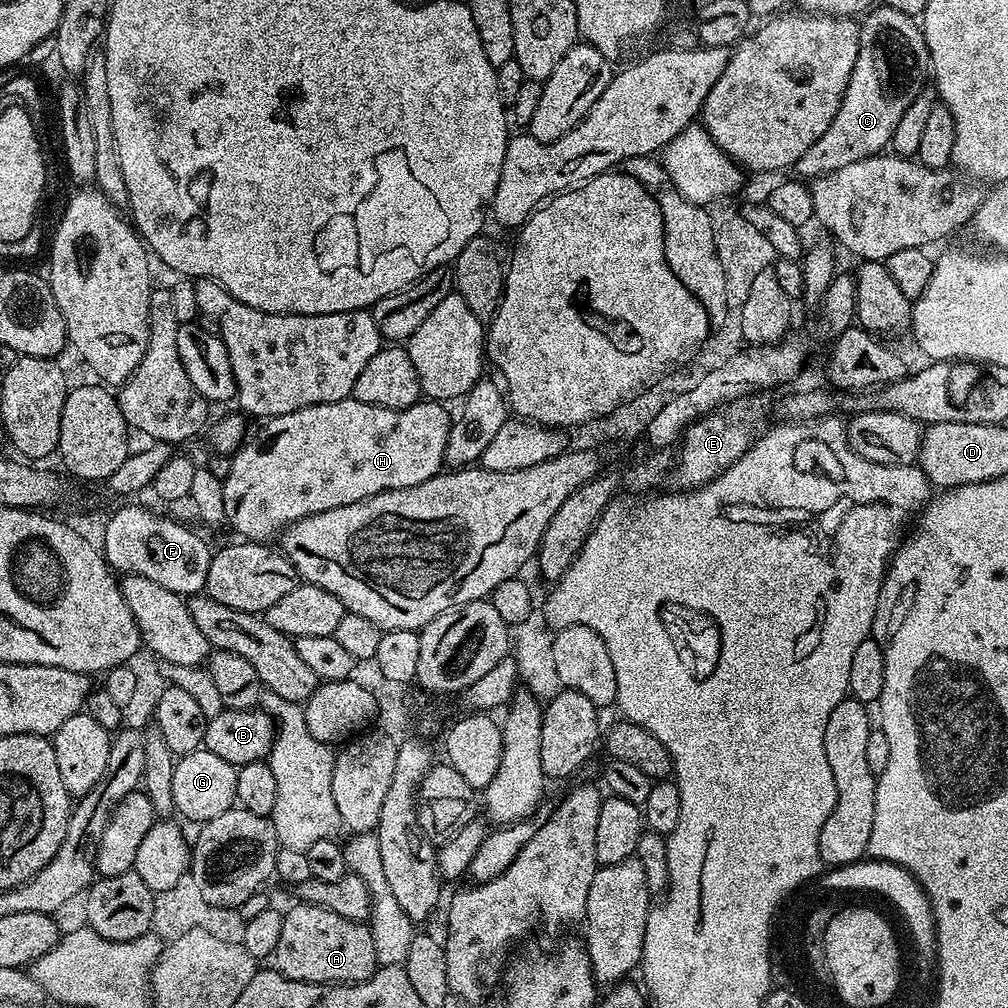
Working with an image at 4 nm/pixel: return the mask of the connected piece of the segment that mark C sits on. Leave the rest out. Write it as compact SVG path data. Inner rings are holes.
M876 6L859 21L859 26L858 58L854 62L854 70L850 74L850 82L846 86L842 102L838 106L838 114L834 122L830 122L826 134L822 134L822 138L818 138L818 142L814 142L814 146L810 146L810 150L806 150L806 154L796 160L794 168L801 172L801 177L815 178L826 172L842 170L842 166L850 166L850 162L881 155L891 145L894 130L898 122L902 122L902 114L910 110L914 98L918 98L929 83L928 47L921 25L913 17L893 8Z

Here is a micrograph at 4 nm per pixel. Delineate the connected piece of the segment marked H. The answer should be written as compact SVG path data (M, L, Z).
M349 398L271 417L265 423L268 425L264 432L276 436L276 441L271 444L264 440L259 444L249 439L231 457L228 476L223 477L224 520L244 535L241 537L264 542L275 528L283 529L295 520L338 506L350 506L359 500L369 500L379 492L418 486L440 475L445 467L444 455L454 423L454 416L444 408L447 407L441 401L427 398L409 408L370 406Z

